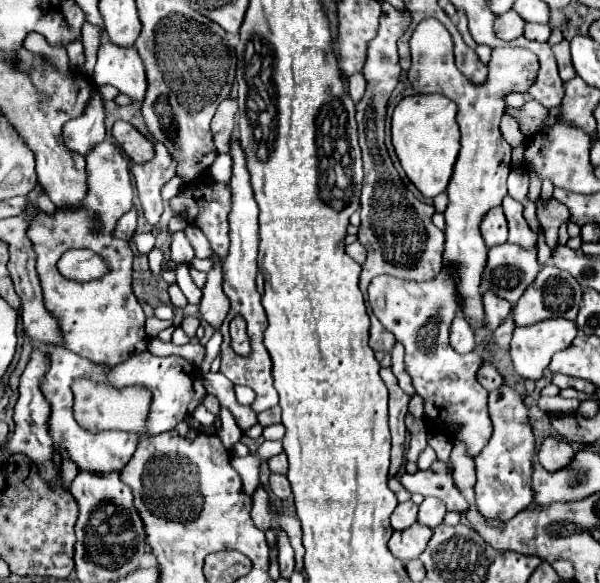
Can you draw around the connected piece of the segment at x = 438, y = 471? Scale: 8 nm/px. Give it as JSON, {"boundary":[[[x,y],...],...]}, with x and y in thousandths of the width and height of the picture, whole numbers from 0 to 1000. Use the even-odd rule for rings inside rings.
{"boundary":[[[727,787],[717,804],[710,808],[697,808],[690,815],[673,811],[667,818],[667,828],[683,842],[683,846],[700,846],[707,852],[730,852],[743,863],[747,877],[767,877],[773,880],[780,870],[780,859],[773,856],[773,849],[763,842],[757,822],[753,822],[753,808],[750,801]]]}

